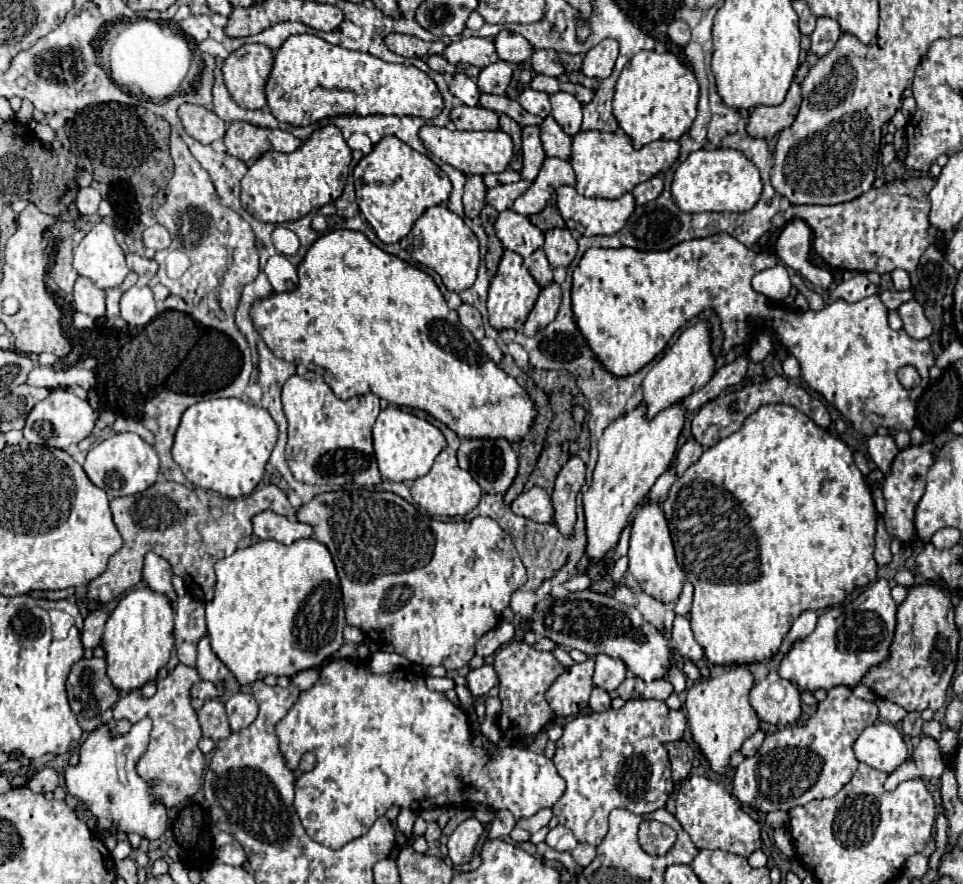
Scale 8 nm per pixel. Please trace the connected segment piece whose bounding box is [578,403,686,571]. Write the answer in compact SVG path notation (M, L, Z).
M674 403L660 411L656 417L646 417L646 405L638 405L634 411L618 417L610 423L598 441L598 463L592 477L592 487L584 493L586 535L588 547L578 569L590 569L608 559L612 547L616 547L622 529L628 523L630 513L644 501L656 479L670 467L680 431L684 427L686 409L682 403Z

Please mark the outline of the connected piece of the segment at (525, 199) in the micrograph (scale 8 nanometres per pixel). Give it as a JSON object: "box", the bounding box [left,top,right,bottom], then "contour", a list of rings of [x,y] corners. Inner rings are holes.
{"box":[512,157,576,217],"contour":[[[548,157],[540,169],[540,175],[532,183],[532,187],[514,201],[512,209],[524,217],[536,215],[546,207],[550,195],[558,187],[574,185],[574,183],[576,183],[576,175],[574,175],[572,165],[568,161]]]}

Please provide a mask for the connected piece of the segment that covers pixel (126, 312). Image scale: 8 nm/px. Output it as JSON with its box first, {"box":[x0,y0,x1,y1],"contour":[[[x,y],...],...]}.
{"box":[120,287,156,327],"contour":[[[130,287],[120,299],[120,317],[132,327],[146,327],[156,317],[156,303],[150,287]]]}

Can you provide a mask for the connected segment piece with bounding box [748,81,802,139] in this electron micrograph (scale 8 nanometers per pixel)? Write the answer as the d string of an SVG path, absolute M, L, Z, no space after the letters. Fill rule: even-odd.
M792 81L788 95L784 99L784 103L780 105L758 105L752 113L750 113L750 121L748 121L748 133L758 137L772 137L776 133L780 133L784 127L790 127L790 123L794 121L798 107L802 101L802 89L796 81Z

